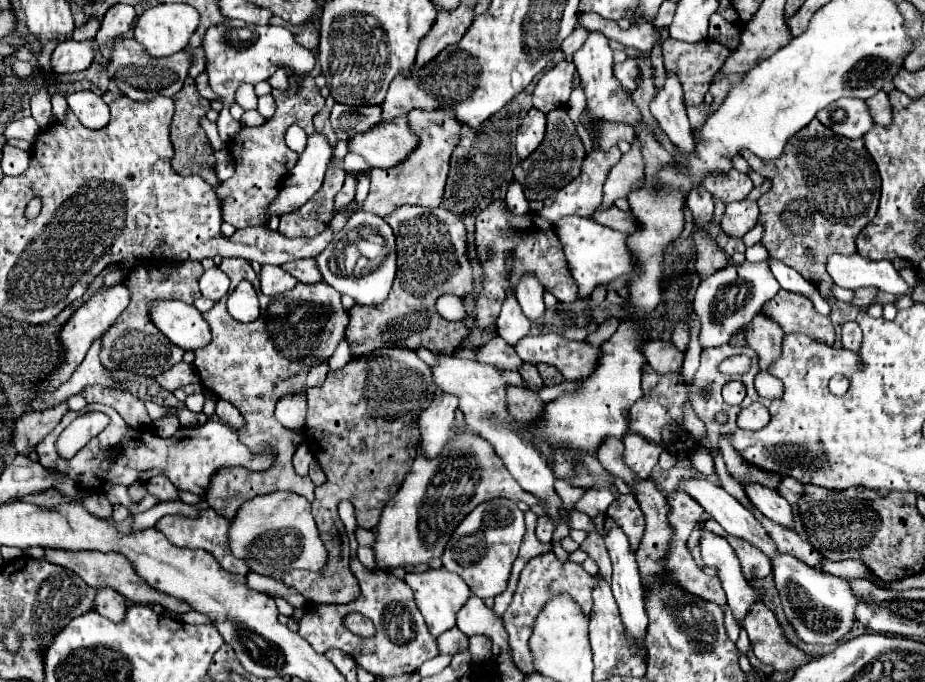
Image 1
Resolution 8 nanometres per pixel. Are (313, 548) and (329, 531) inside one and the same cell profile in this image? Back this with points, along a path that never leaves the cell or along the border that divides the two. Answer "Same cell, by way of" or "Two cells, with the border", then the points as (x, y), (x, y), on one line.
Two cells, with the border (281, 581), (282, 576), (291, 569), (300, 569), (318, 574), (323, 573), (327, 569), (329, 554), (319, 536), (311, 513), (311, 503)

